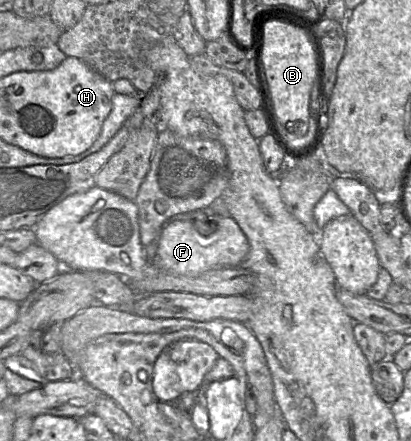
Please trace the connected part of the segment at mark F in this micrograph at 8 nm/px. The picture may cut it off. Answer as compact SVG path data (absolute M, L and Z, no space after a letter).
M205 213L209 217L205 223L218 227L217 231L208 237L200 235L191 221L170 219L166 223L157 239L157 266L175 274L194 276L216 268L240 265L247 256L250 246L239 225L230 216Z

